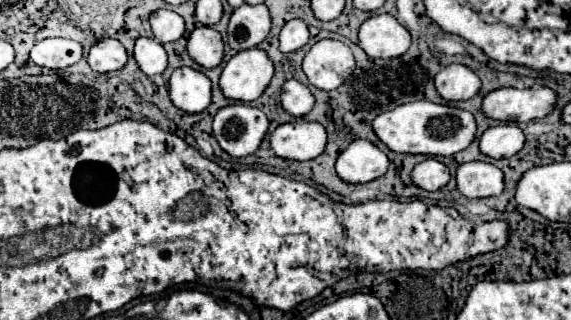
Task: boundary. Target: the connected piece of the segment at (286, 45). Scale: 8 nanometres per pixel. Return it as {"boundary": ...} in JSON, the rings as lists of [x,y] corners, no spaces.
{"boundary":[[[290,20],[284,24],[284,28],[280,30],[280,50],[284,54],[290,54],[298,48],[302,48],[308,42],[308,26],[302,20]]]}

